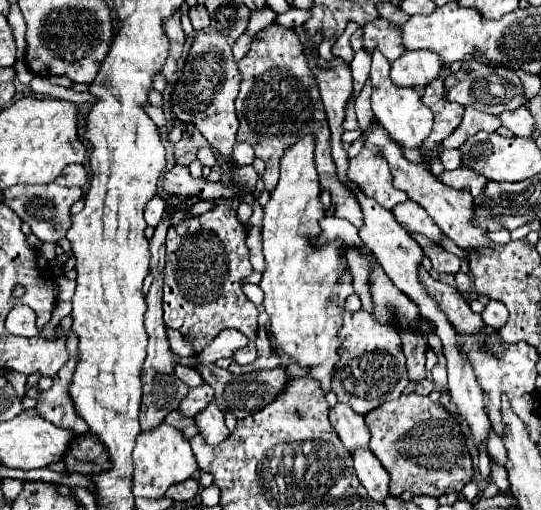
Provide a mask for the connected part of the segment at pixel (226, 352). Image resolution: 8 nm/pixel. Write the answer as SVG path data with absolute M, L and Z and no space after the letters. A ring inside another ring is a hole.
M228 329L228 331L222 331L196 359L198 359L198 363L208 365L208 363L215 363L218 359L232 357L234 351L238 351L246 345L248 345L246 335L242 335L236 329Z

